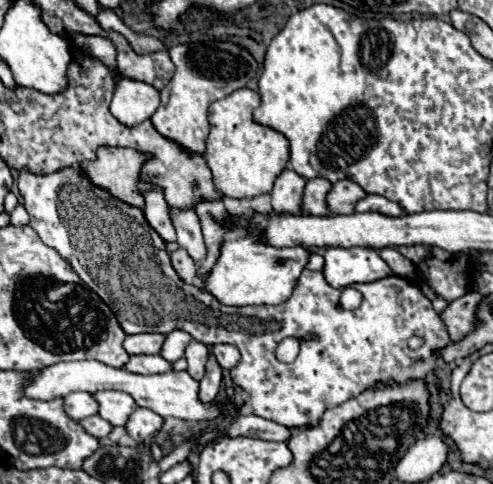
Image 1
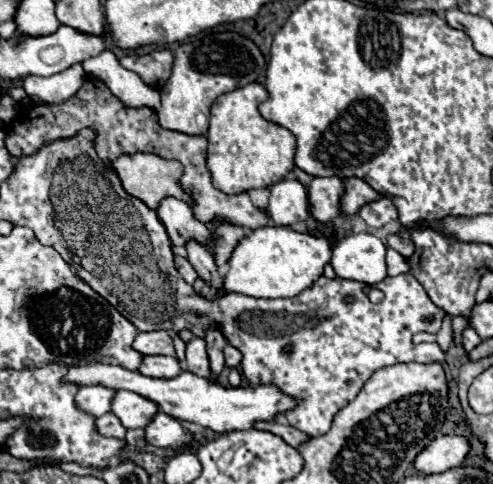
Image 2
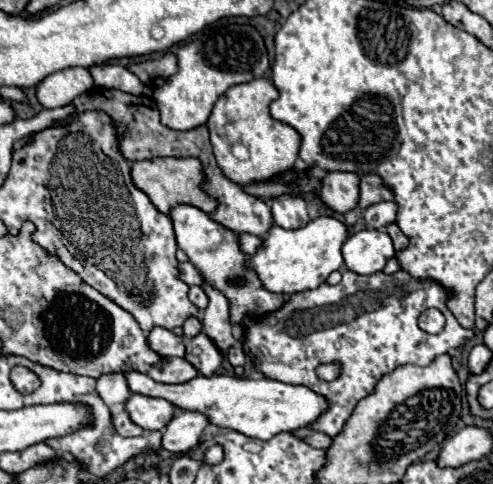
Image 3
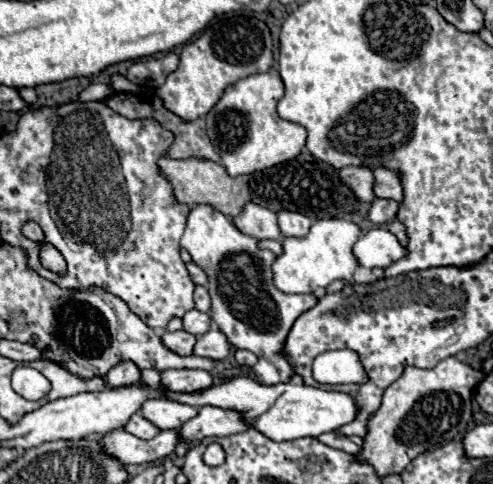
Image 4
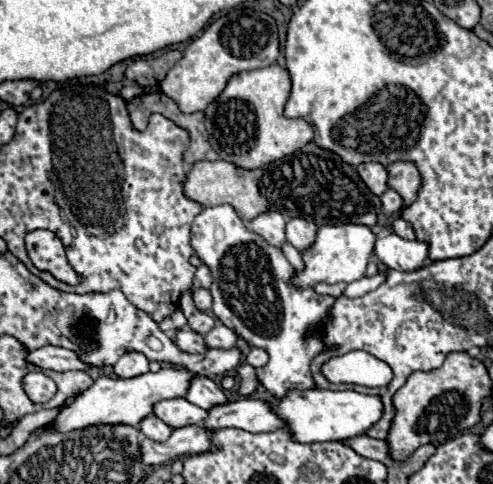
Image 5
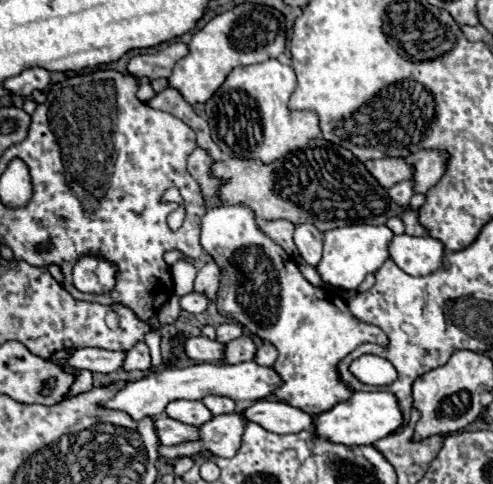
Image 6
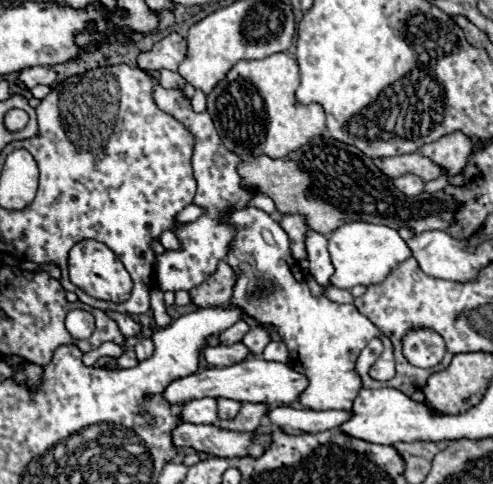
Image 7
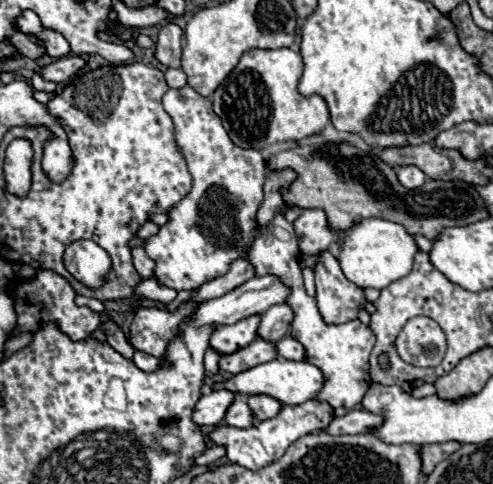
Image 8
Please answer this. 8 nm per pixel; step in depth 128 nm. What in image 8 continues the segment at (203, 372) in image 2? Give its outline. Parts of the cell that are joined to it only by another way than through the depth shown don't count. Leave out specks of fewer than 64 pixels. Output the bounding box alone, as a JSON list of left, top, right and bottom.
[210,316,260,354]

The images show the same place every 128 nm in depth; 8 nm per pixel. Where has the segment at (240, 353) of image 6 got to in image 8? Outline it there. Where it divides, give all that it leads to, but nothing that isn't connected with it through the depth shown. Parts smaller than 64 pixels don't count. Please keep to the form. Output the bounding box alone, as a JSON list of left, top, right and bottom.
[258,304,292,342]

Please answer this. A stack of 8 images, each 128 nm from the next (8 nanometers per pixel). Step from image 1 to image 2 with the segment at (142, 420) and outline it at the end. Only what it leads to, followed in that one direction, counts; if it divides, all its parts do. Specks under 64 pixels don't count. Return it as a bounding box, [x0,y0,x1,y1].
[144,412,192,448]

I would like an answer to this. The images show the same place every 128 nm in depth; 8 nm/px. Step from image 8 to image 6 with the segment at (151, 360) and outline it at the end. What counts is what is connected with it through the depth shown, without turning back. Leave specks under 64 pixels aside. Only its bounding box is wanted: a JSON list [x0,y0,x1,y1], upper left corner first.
[46,348,124,372]

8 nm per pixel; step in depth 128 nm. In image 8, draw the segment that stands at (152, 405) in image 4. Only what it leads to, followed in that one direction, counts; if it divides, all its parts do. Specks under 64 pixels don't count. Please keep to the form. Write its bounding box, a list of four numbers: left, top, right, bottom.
[192,392,234,426]

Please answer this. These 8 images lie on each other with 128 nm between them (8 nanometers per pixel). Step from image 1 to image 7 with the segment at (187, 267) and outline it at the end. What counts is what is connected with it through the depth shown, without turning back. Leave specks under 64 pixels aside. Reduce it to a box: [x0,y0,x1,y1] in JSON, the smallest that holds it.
[190,260,232,306]

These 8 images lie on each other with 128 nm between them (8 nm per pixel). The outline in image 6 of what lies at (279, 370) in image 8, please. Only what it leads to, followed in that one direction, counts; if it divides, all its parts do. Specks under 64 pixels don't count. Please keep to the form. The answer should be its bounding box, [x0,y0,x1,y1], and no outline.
[104,360,280,420]

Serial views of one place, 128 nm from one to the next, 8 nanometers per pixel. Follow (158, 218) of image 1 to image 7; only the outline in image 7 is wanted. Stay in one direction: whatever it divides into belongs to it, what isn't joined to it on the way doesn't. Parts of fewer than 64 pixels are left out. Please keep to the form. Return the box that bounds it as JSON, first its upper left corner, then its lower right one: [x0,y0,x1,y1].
[224,208,384,410]

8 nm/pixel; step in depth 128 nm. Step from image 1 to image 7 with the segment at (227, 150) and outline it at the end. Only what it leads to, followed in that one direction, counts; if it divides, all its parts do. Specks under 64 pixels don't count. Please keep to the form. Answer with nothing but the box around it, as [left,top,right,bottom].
[208,52,326,160]

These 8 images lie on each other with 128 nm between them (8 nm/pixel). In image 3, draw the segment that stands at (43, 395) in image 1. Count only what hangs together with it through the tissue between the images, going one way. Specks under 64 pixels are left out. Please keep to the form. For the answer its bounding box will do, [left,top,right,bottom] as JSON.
[124,372,326,440]

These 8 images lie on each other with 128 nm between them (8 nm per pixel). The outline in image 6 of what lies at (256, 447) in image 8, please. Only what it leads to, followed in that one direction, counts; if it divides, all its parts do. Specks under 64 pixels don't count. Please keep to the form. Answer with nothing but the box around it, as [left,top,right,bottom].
[154,414,198,446]

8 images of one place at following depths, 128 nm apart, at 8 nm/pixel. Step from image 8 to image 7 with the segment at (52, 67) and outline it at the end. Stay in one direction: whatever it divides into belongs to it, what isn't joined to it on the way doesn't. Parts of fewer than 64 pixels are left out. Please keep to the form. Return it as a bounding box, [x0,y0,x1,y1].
[18,66,56,90]

